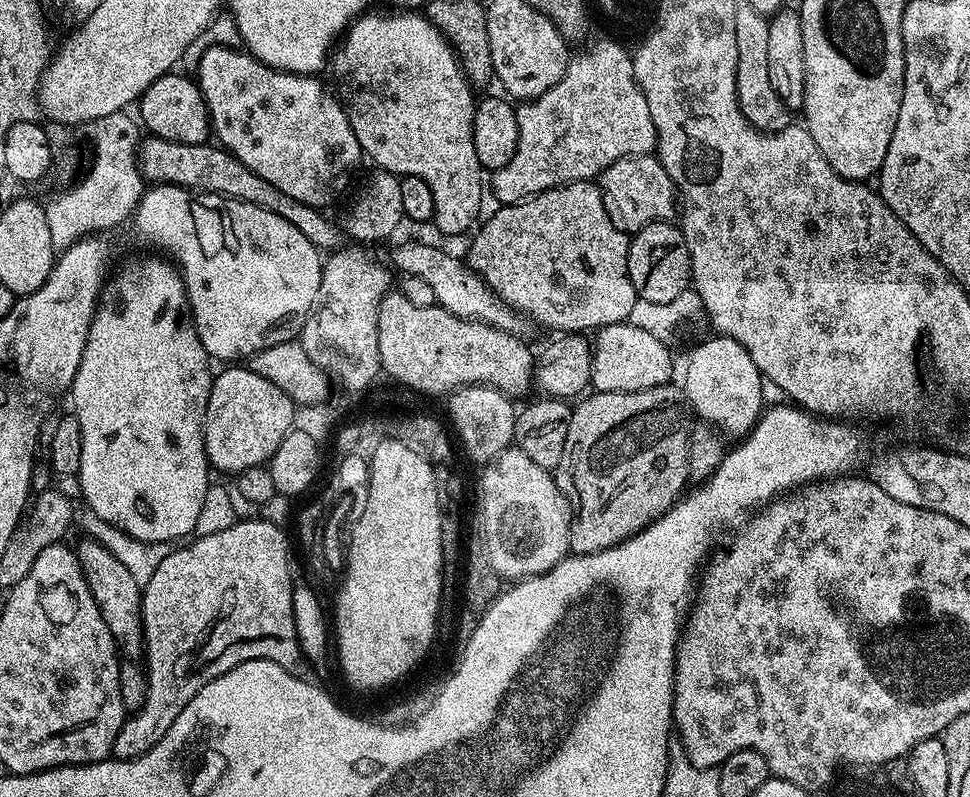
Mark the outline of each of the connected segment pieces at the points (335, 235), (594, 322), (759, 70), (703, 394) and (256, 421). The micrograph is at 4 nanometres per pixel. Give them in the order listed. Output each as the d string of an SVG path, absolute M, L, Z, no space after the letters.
M145 135L136 150L136 162L140 174L145 181L152 184L177 184L179 188L190 188L193 192L213 192L231 200L250 202L254 206L262 206L262 210L270 210L278 214L278 218L286 218L290 226L298 226L306 238L321 250L336 250L345 243L346 237L339 227L336 228L324 217L325 213L318 208L311 208L270 186L266 178L258 178L254 170L242 166L238 158L211 143L183 144L170 142L166 138Z
M576 180L495 210L484 225L481 223L475 229L476 237L468 248L466 263L504 304L529 321L537 320L542 327L553 328L556 334L588 334L627 321L630 306L638 298L628 273L630 236L610 222L599 183Z
M747 2L736 5L734 14L734 30L738 38L738 102L744 117L763 132L777 132L788 127L790 109L784 105L782 98L774 94L774 86L770 86L770 65L768 65L769 38L768 20L754 6Z
M719 334L713 337L713 340L702 341L689 354L682 391L691 411L696 411L703 423L711 424L725 437L743 438L756 427L756 421L760 419L765 407L762 398L764 377L758 366L754 366L750 354L746 354L746 350L742 350L734 338Z
M228 366L225 372L217 371L212 381L210 402L204 419L204 445L209 465L220 472L235 474L250 470L250 466L267 465L272 455L282 446L282 438L293 431L292 419L298 412L274 382L258 378L246 366Z

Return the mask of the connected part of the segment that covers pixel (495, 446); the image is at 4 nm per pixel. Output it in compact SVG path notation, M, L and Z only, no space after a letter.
M470 384L468 385L467 388L457 388L455 392L451 393L451 395L447 397L447 400L448 400L448 412L450 415L452 415L453 425L451 424L451 427L454 429L454 432L455 432L454 427L456 427L456 432L458 435L460 435L460 440L462 443L464 443L464 448L466 451L468 451L469 458L472 460L477 460L478 462L477 465L483 466L495 460L496 455L499 452L504 452L508 448L513 447L514 437L516 435L516 413L518 411L518 408L517 408L517 405L515 406L512 405L515 403L513 403L513 401L509 399L509 397L505 396L503 392L499 392L499 390L496 388L489 388L488 385L486 384Z

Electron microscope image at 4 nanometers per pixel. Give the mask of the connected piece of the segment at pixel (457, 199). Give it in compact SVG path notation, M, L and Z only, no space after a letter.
M369 10L357 16L348 25L342 39L335 45L334 51L330 56L332 76L336 79L337 89L335 88L335 91L338 93L338 99L344 108L346 118L350 122L350 130L354 130L354 138L358 138L361 153L367 159L369 156L376 163L375 167L377 169L390 172L393 176L422 178L422 182L426 182L426 186L430 186L430 194L434 194L432 220L434 225L436 224L437 230L444 236L460 236L468 227L471 229L477 223L476 215L480 212L480 203L483 202L484 196L486 200L486 176L478 162L478 154L474 154L474 118L476 117L478 100L477 97L472 97L474 89L468 83L468 79L464 76L464 71L460 68L460 62L456 59L456 52L448 44L448 39L428 21L427 15L421 14L416 10L400 10L392 15L396 16L387 16L384 12Z

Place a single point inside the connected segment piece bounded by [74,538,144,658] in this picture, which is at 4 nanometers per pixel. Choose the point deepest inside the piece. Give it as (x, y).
(119, 598)

